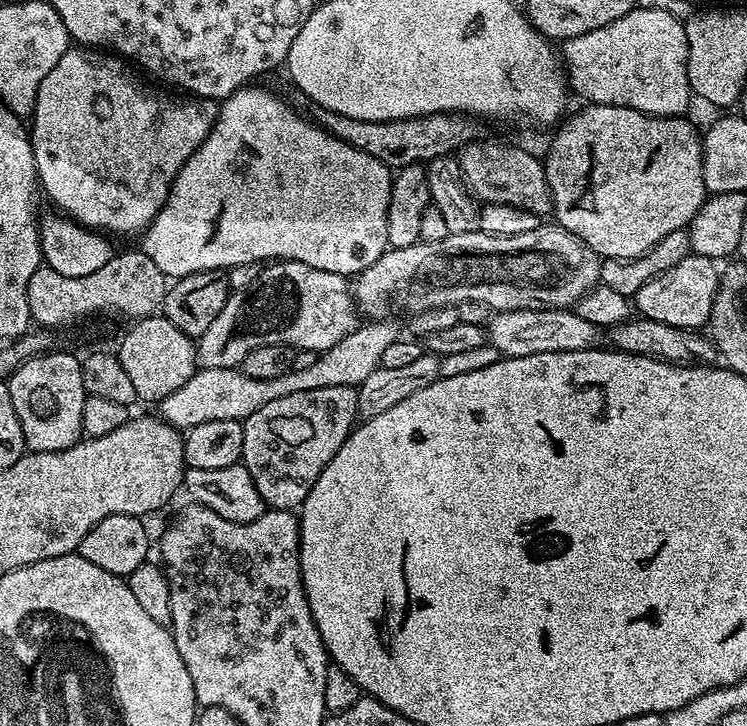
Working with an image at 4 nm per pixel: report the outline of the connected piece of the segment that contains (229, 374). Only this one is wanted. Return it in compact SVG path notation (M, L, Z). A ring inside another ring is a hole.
M388 317L382 320L365 321L341 342L336 342L330 351L321 353L308 369L296 370L289 369L286 374L278 375L277 378L270 379L254 379L250 378L244 372L237 368L230 367L199 367L190 380L186 382L181 389L176 390L173 394L167 395L158 404L158 414L161 419L173 425L177 430L187 430L203 424L203 422L214 422L219 419L231 419L243 421L249 417L254 411L266 406L268 402L274 402L277 398L284 398L289 394L298 394L302 390L321 389L323 386L340 386L350 385L359 387L366 378L379 367L383 351L391 345L391 343L403 339L404 324L399 317Z

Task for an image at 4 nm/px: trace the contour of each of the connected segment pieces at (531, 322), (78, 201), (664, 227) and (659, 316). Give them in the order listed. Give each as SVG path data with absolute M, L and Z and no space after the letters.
M527 308L526 310L506 310L495 313L487 321L486 340L493 348L498 349L501 357L507 358L598 348L602 344L602 330L594 322L586 322L586 318L578 318L575 310Z
M87 46L69 47L68 52L62 54L62 58L58 58L58 66L54 66L54 70L50 70L50 74L46 74L46 78L42 78L36 95L36 109L32 111L30 117L30 135L36 163L36 178L43 195L45 192L60 207L57 209L63 215L75 220L76 223L83 224L84 227L101 234L111 234L113 237L115 237L114 235L132 236L135 232L136 235L143 233L144 229L151 224L153 218L162 210L172 183L176 181L176 175L182 170L182 166L187 160L202 146L202 142L206 142L206 138L212 132L216 116L220 113L220 104L217 101L205 100L203 96L191 94L167 96L166 93L159 92L158 89L151 88L148 84L143 84L134 73L128 72L127 66L129 67L123 59L104 50L93 50Z
M588 104L577 116L566 120L555 129L555 131L557 130L556 137L553 138L552 145L548 148L548 157L543 157L542 160L548 192L552 195L551 211L556 212L555 223L570 230L570 234L578 234L578 238L582 238L582 242L586 242L586 246L590 246L590 250L594 250L601 258L638 258L650 251L655 244L662 242L662 238L666 238L666 234L679 228L687 229L688 223L694 218L694 214L698 214L698 210L706 199L702 182L704 145L701 133L698 128L696 132L695 126L688 121L688 118L684 116L648 116L644 112L630 110L622 106Z
M695 254L682 258L678 266L658 274L642 286L634 297L634 308L639 315L654 318L654 322L666 322L669 326L700 330L707 325L714 298L718 294L721 269L717 261Z

